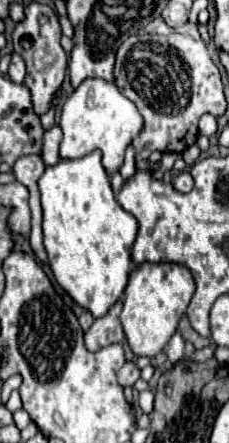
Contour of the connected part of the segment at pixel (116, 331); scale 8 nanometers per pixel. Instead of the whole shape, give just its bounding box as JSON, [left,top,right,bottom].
[84,301,124,353]

